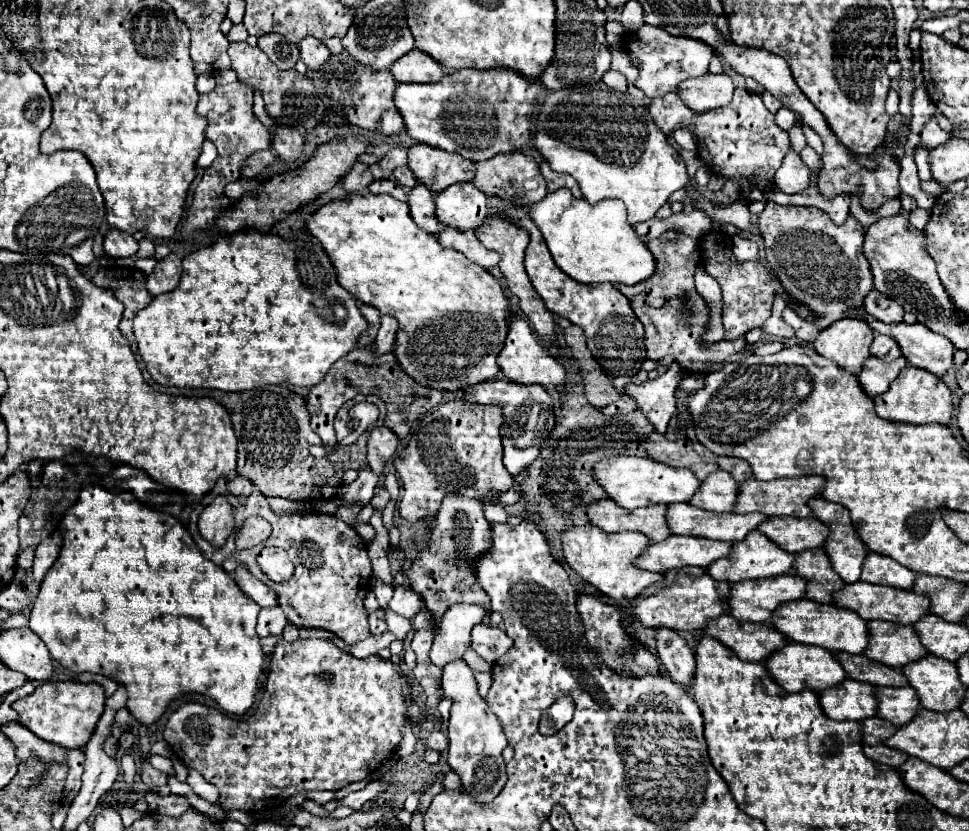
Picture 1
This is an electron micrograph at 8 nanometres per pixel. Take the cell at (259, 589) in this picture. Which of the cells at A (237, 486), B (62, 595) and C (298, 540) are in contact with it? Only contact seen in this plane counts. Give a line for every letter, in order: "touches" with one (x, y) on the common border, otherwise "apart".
A: apart
B: touches (245, 593)
C: touches (261, 580)

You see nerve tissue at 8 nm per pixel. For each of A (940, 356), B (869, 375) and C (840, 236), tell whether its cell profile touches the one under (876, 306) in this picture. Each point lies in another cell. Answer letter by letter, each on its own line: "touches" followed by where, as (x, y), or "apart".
A: touches (878, 319)
B: apart
C: touches (865, 297)

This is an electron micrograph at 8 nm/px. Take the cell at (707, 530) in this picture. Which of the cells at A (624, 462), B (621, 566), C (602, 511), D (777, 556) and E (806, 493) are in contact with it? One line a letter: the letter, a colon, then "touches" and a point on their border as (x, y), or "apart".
A: touches (678, 502)
B: apart
C: touches (667, 520)
D: touches (745, 536)
E: touches (751, 511)

